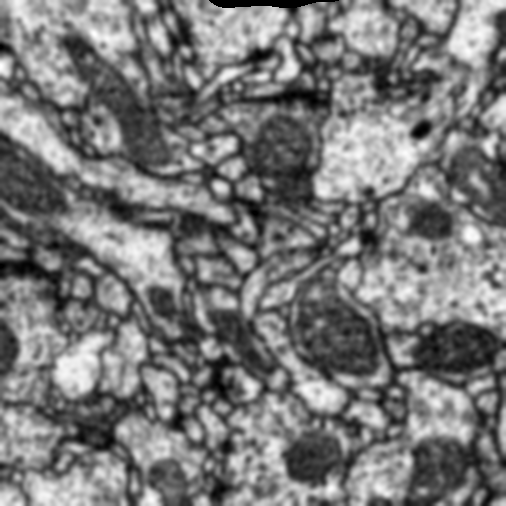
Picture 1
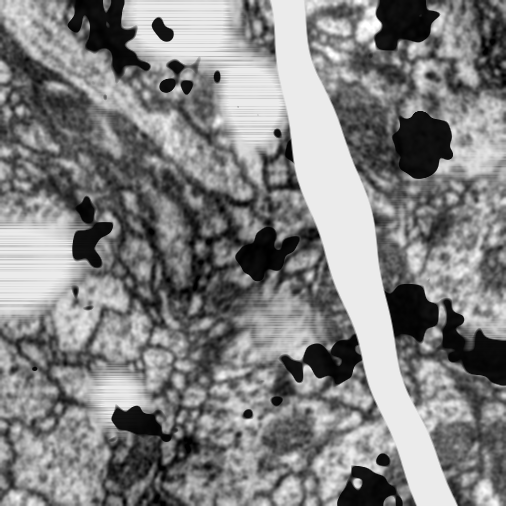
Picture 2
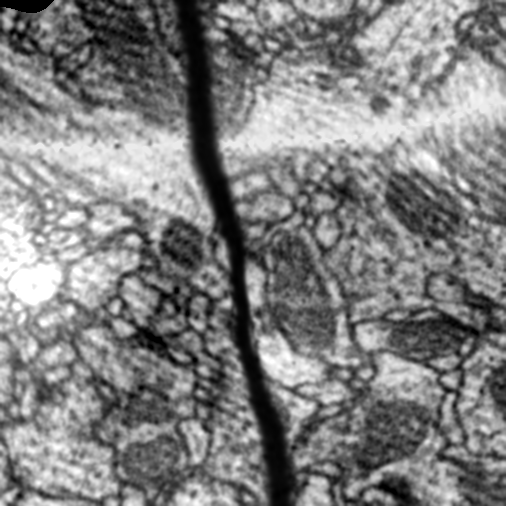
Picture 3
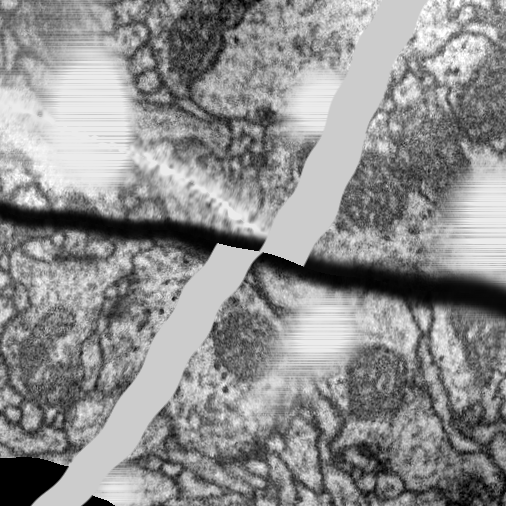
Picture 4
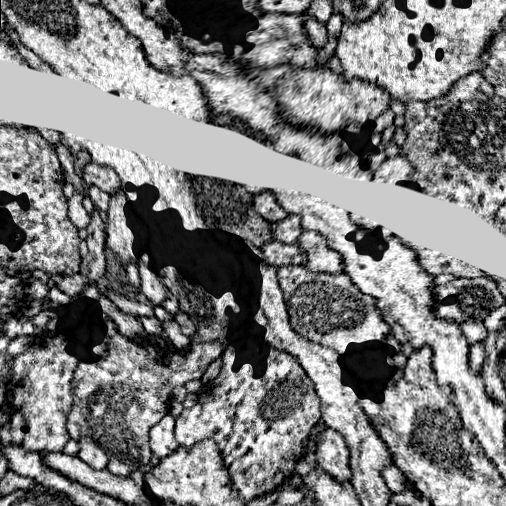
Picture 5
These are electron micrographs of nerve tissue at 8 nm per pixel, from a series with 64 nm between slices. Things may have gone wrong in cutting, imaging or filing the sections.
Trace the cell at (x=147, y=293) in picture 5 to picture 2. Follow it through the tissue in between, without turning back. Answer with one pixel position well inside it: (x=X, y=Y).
(x=158, y=360)

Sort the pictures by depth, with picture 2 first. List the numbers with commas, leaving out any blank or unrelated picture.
2, 1, 3, 4, 5

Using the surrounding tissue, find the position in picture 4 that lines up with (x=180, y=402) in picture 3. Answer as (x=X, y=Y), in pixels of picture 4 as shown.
(x=89, y=318)

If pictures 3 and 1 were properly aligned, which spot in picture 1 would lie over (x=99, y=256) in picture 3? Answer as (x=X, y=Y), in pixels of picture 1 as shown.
(x=114, y=335)

